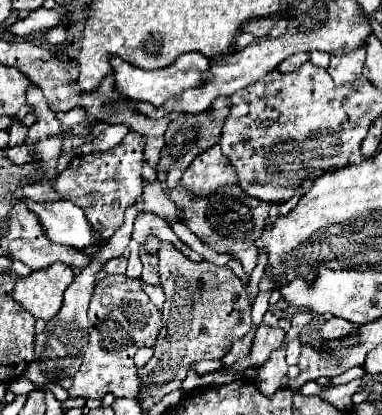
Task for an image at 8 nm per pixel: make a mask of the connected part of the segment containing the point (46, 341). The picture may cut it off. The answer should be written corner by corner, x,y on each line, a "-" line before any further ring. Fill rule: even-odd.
133,204
133,206
129,206
125,210
125,222
117,228
117,232
109,240
105,240
101,244
101,248
95,254
93,262
75,276
75,280
71,282
71,286
65,290
65,300
63,300
63,306
61,306
59,314
45,324
45,332
41,332
41,334
35,336
35,356
33,356
31,364
25,368
23,376
29,378
39,390
47,388
47,384
61,384
61,380
73,378
75,372
77,372
77,368
81,366
81,356
85,354
87,338
89,338
87,336
87,306
89,306
89,300
93,296
95,274
103,268
103,264
107,260
117,258
117,256
123,254
123,250
127,248
127,244
131,240
135,216
137,216
137,204

